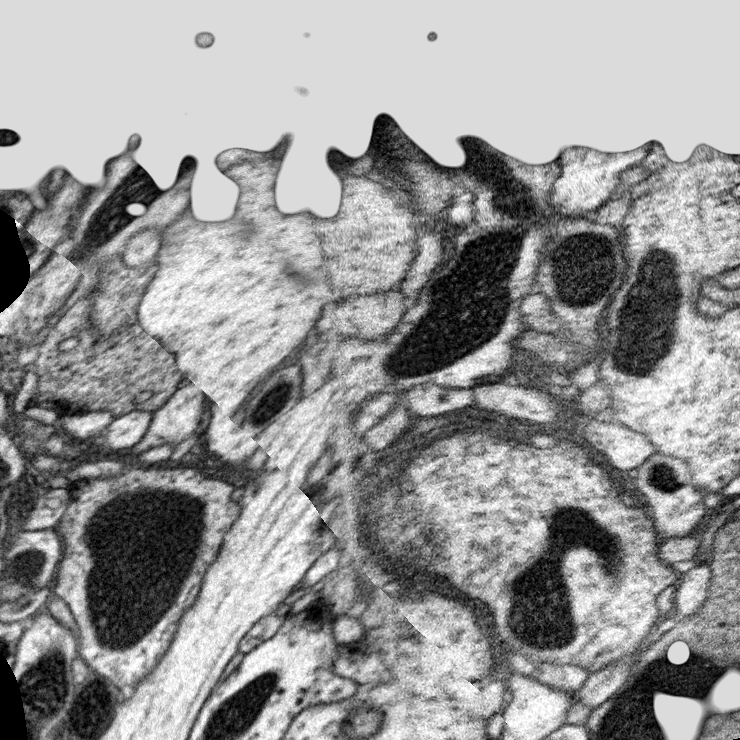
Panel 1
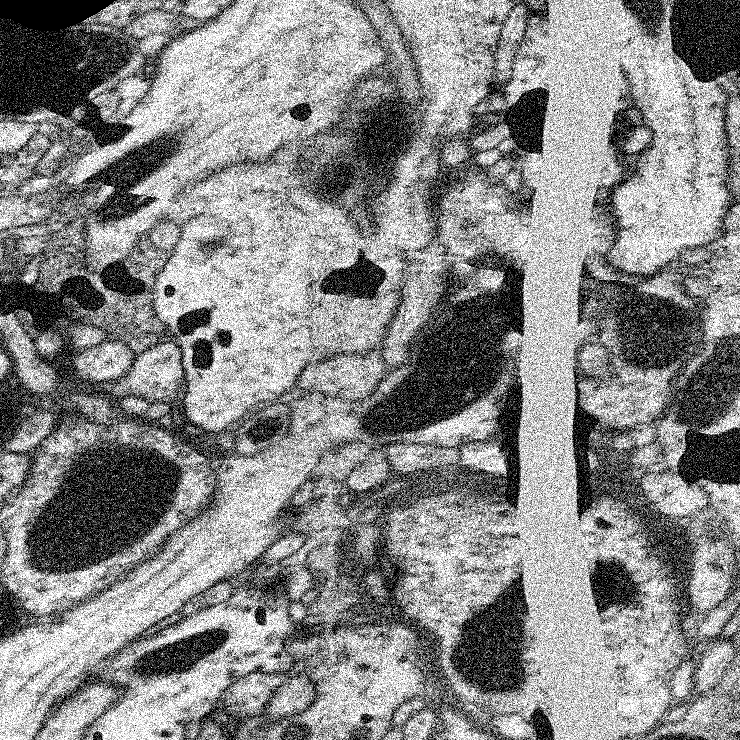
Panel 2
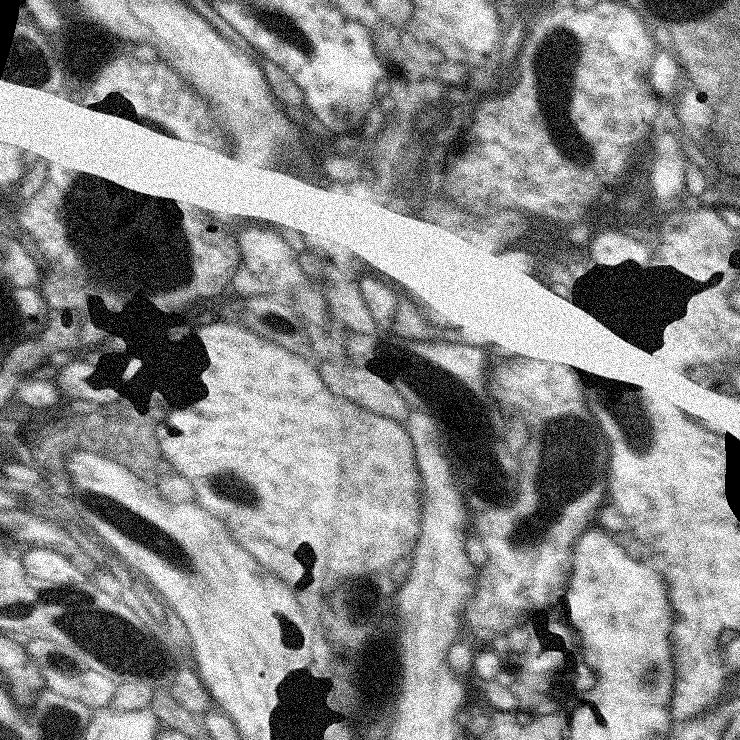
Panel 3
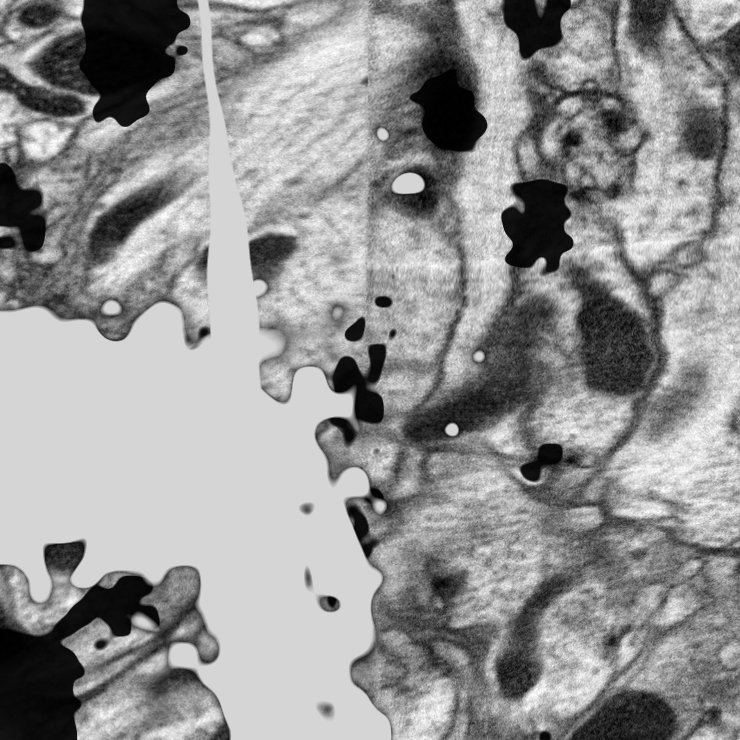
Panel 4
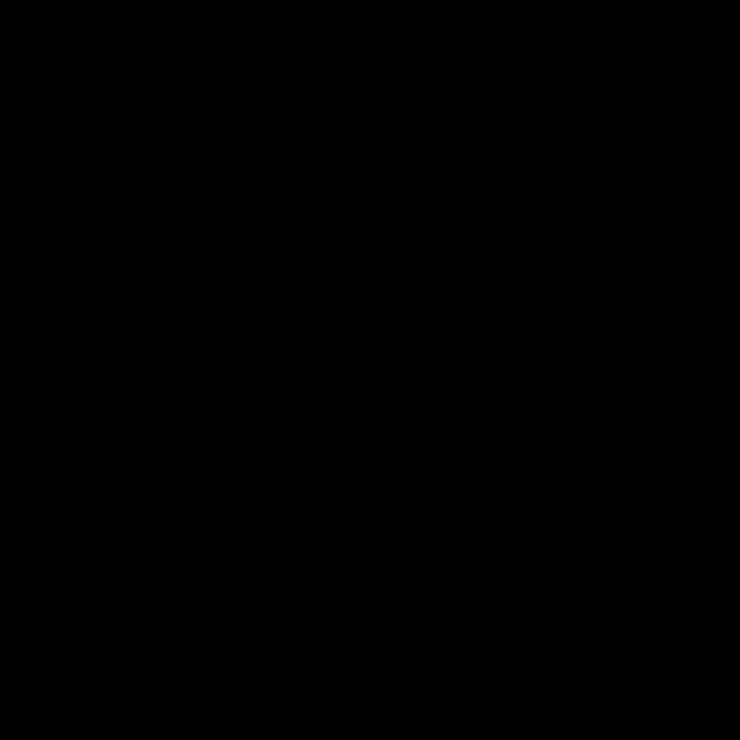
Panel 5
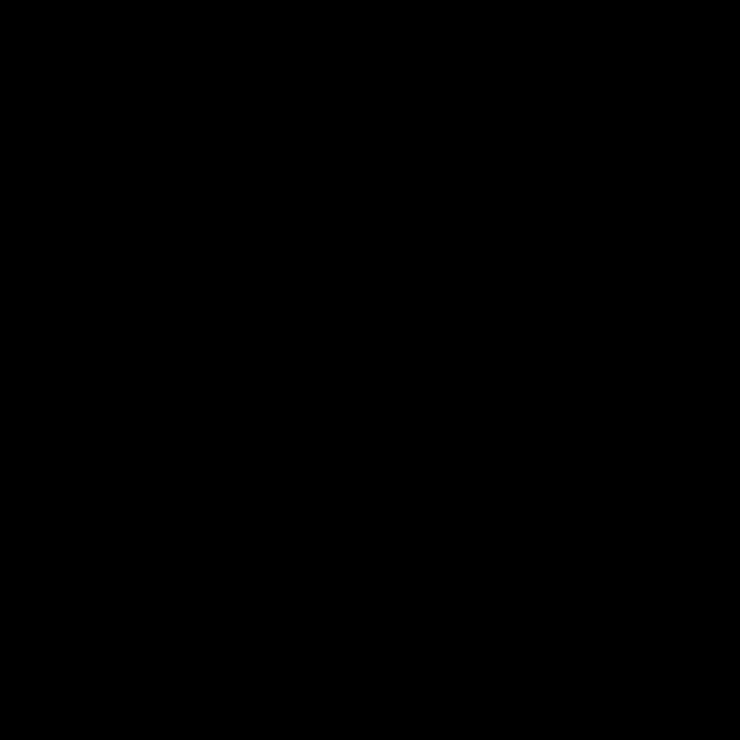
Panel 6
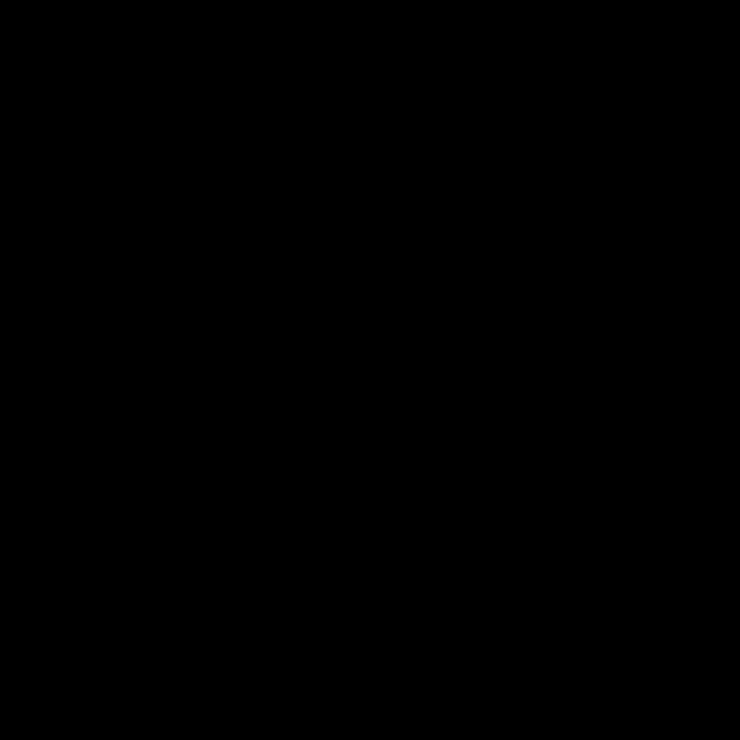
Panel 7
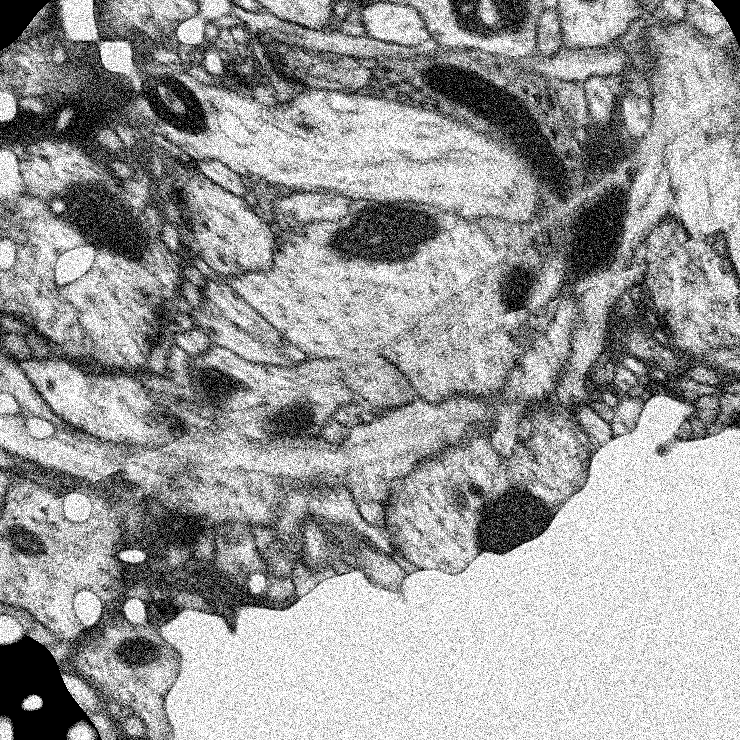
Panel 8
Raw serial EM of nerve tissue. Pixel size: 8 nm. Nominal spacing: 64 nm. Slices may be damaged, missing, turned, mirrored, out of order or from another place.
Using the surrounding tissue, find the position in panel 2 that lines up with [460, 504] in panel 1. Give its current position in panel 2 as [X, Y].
[426, 550]

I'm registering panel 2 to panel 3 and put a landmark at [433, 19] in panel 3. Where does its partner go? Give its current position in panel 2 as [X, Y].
[337, 689]

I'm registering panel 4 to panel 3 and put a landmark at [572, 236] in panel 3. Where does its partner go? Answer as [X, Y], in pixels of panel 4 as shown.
[583, 509]

